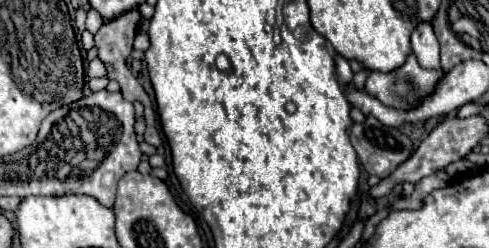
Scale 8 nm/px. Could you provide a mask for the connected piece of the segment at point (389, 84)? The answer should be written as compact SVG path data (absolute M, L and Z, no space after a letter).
M413 54L407 56L405 64L391 70L391 72L369 72L367 76L367 82L365 82L365 94L377 98L381 104L389 106L389 108L395 108L395 110L413 110L421 104L421 100L429 98L435 90L437 90L437 84L441 82L441 78L445 76L445 70L439 68L439 70L433 70L433 68L421 68L417 64L417 58Z

